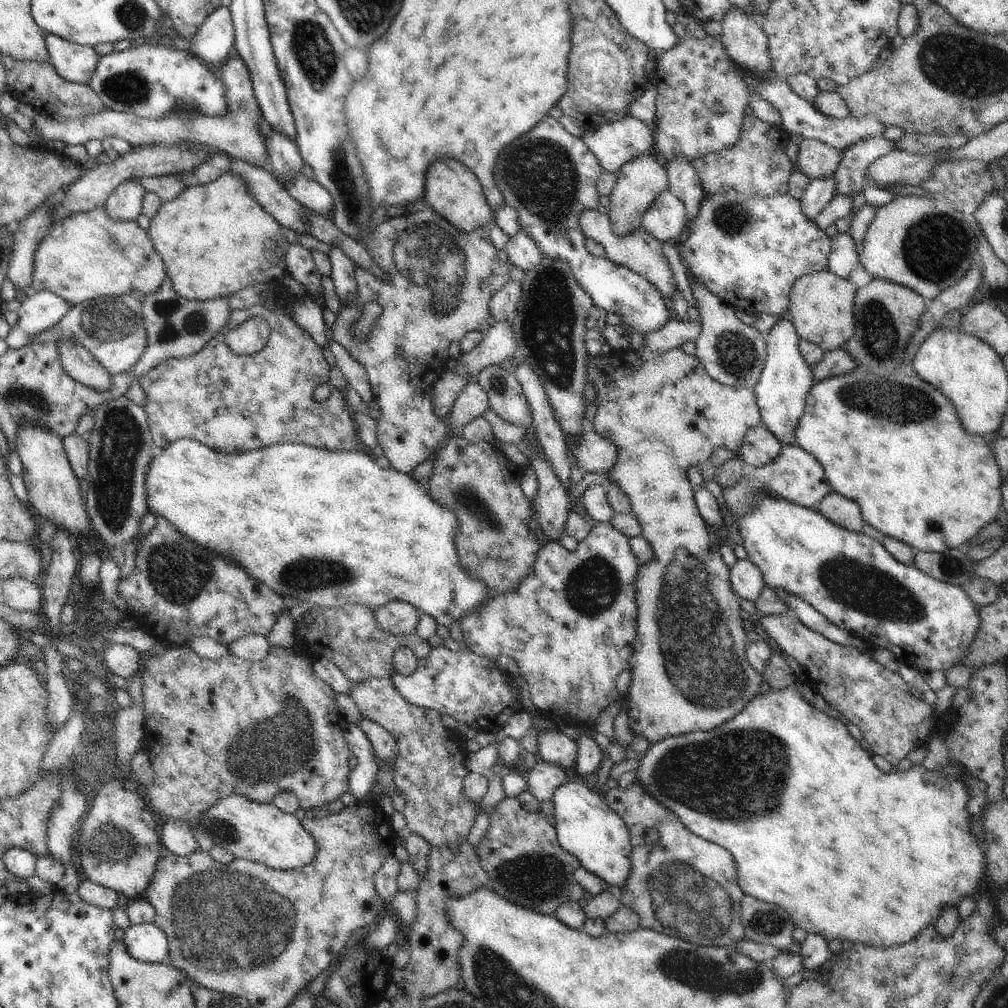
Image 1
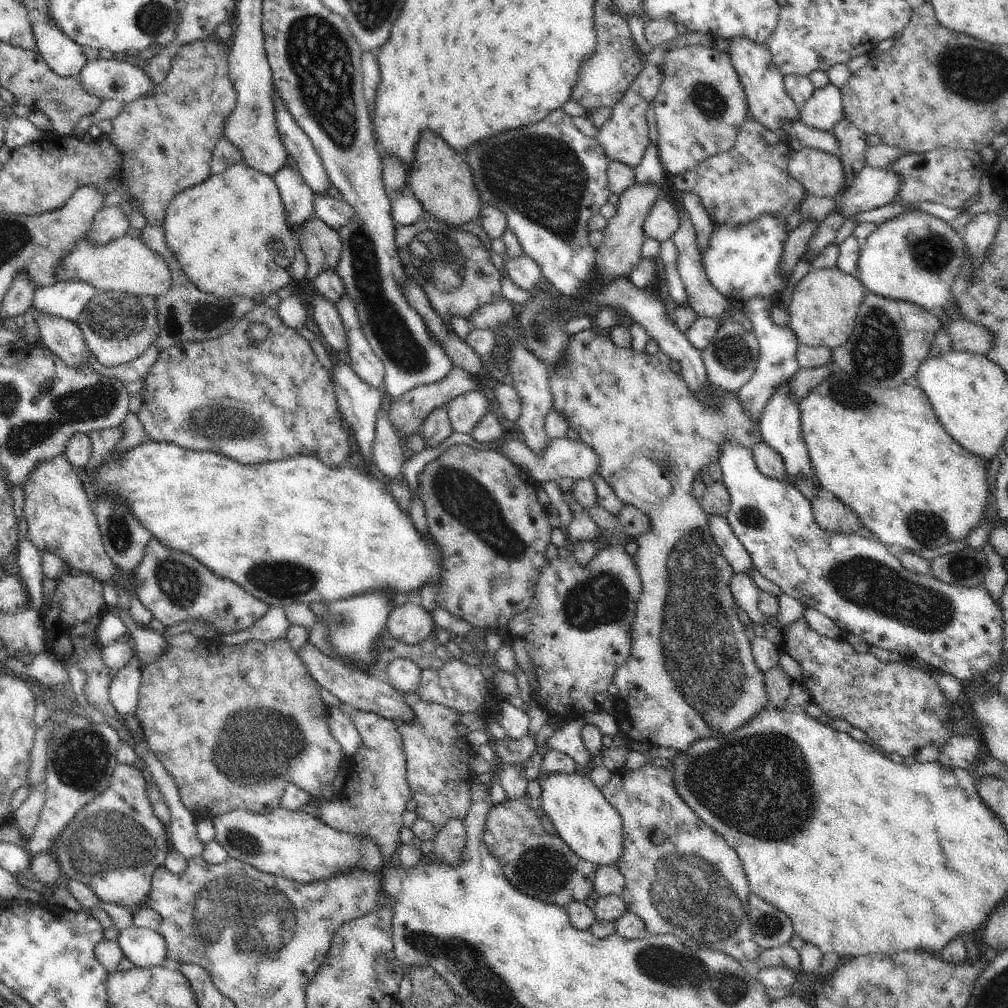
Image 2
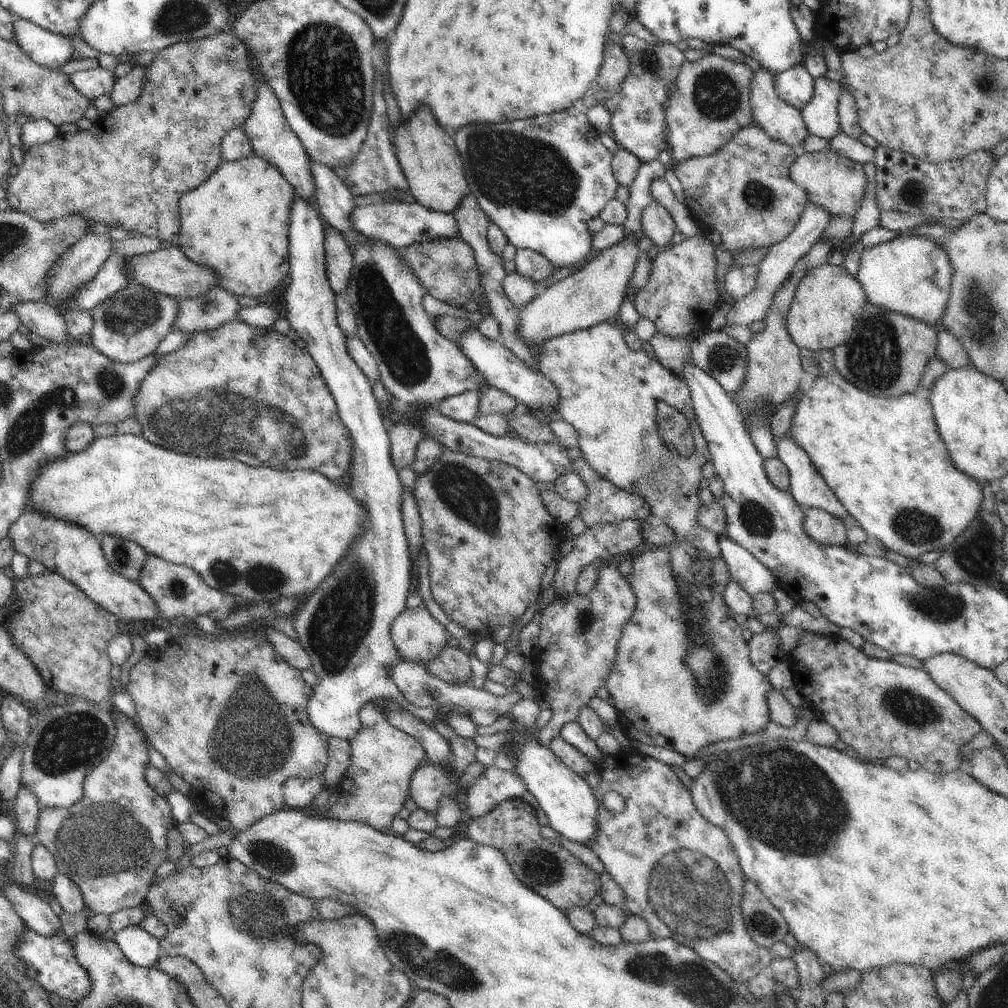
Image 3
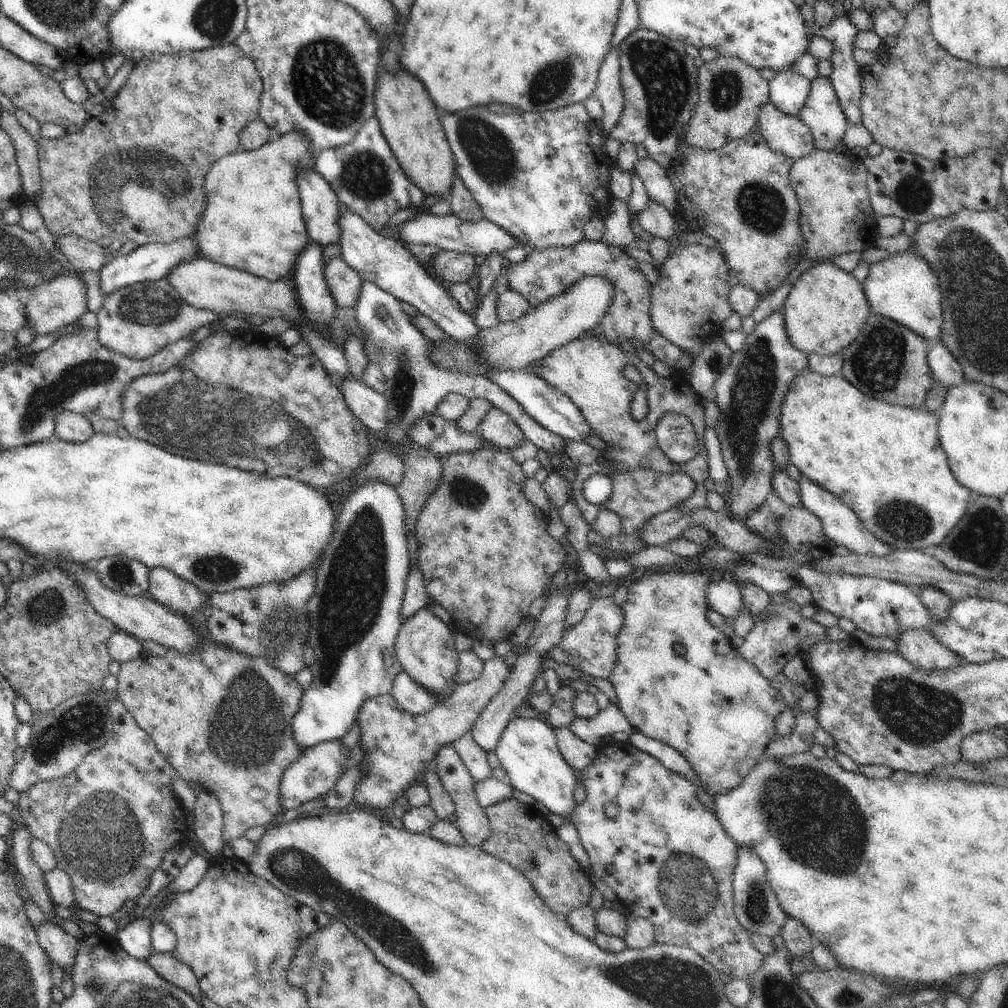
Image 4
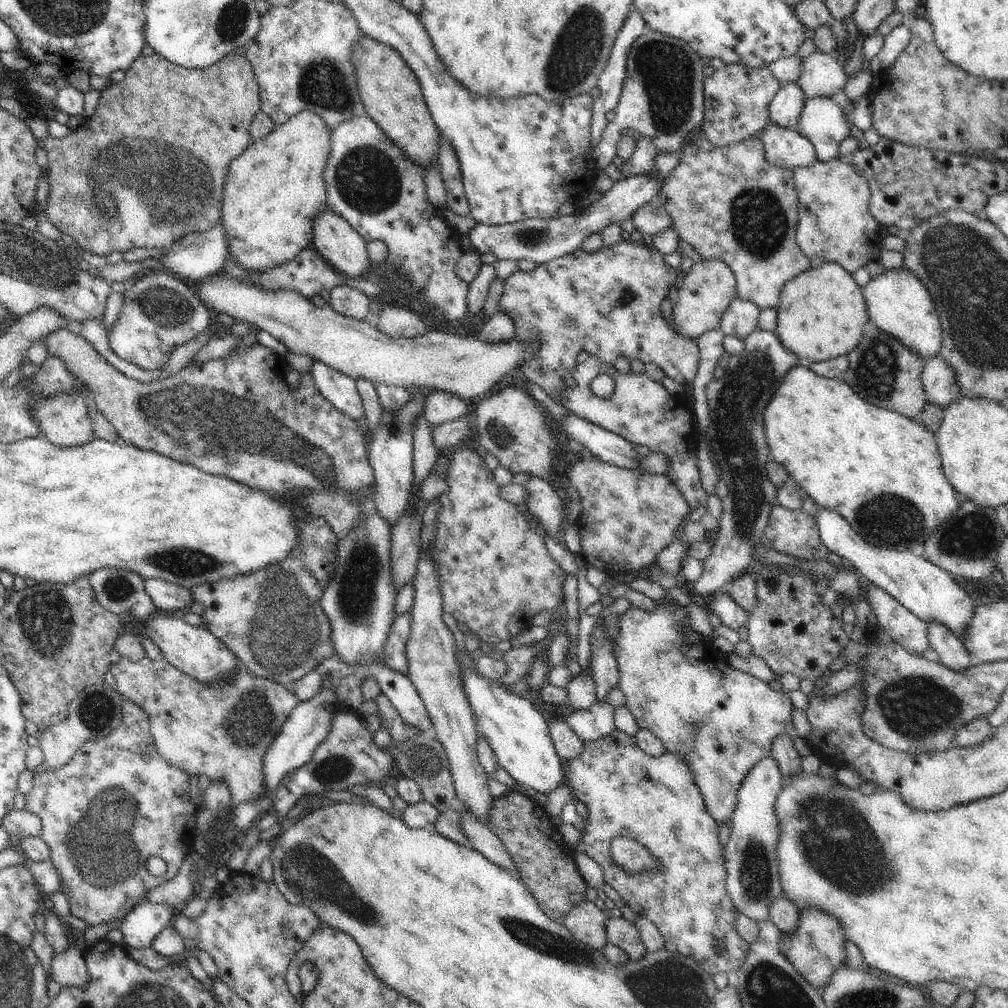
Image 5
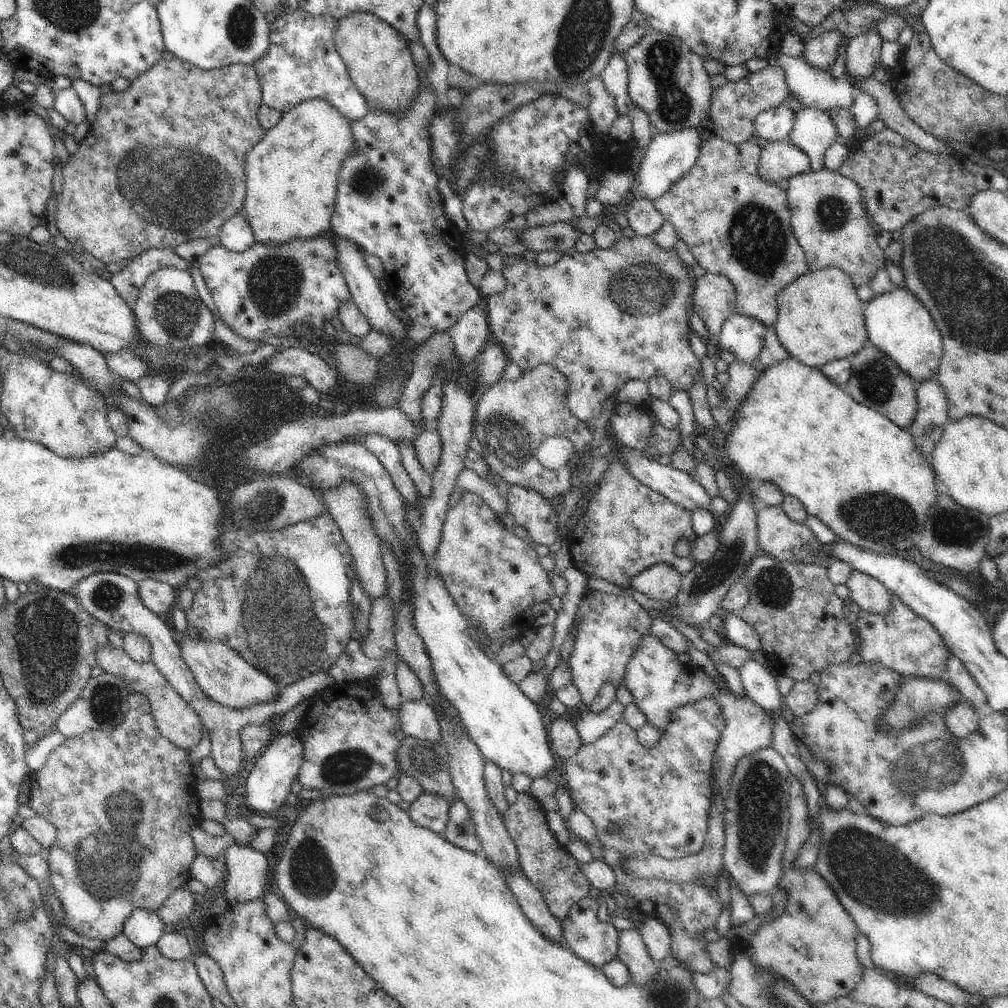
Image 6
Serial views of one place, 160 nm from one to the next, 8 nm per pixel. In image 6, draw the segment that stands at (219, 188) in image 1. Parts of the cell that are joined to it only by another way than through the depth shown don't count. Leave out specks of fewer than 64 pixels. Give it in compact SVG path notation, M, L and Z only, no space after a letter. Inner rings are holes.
M308 99L298 103L280 119L274 128L248 152L245 158L246 198L242 212L249 216L256 243L277 247L300 237L311 239L328 232L335 209L338 173L342 163L356 151L353 121L324 99Z

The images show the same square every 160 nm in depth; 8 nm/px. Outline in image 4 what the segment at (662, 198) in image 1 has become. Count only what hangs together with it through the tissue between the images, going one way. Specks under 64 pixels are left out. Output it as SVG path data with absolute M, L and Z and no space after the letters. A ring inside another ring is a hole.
M652 199L645 205L645 208L637 216L638 225L642 230L648 230L654 237L669 240L675 233L675 218L673 214Z

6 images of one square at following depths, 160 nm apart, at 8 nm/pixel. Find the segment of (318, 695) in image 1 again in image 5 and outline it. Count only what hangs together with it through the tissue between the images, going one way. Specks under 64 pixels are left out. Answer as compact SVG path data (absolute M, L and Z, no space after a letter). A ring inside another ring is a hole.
M148 655L139 661L120 657L118 662L111 664L109 670L117 680L115 689L147 712L158 753L172 766L181 768L189 776L205 774L210 777L211 782L224 779L232 793L230 811L249 800L259 799L265 793L264 755L281 725L300 702L290 688L284 688L273 680L254 676L244 667L230 681L209 687L184 674L165 658L153 661Z

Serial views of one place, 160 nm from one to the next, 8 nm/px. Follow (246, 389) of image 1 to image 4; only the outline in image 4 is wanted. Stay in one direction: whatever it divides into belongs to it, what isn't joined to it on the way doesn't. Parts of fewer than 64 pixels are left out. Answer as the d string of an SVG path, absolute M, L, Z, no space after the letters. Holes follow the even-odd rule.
M243 329L224 331L219 335L208 336L199 342L199 346L192 351L183 361L164 374L147 374L135 378L124 390L121 396L122 414L118 422L129 432L130 437L148 441L172 454L186 458L196 458L202 462L216 462L236 466L240 470L250 470L258 476L286 476L303 482L312 488L325 490L352 478L359 472L365 462L370 458L368 444L368 428L359 421L353 412L346 406L344 397L336 386L325 366L314 356L296 357L290 349L286 348L279 339L262 333L248 332Z

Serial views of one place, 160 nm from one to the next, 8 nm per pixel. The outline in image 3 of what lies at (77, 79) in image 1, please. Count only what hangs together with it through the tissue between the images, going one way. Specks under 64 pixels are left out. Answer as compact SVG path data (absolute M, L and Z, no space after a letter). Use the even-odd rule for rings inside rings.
M15 18L14 40L24 54L28 54L35 64L54 71L61 71L74 54L74 45L70 38L44 30L32 20Z

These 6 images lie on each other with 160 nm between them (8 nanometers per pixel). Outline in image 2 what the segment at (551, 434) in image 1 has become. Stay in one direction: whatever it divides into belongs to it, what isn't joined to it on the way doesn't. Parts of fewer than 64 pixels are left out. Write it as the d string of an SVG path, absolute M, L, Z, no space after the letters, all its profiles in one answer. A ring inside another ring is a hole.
M571 491L565 493L564 498L573 513L567 533L567 542L570 542L570 548L582 540L591 540L592 542L598 540L598 537L601 536L600 527L590 518L583 506L573 498Z

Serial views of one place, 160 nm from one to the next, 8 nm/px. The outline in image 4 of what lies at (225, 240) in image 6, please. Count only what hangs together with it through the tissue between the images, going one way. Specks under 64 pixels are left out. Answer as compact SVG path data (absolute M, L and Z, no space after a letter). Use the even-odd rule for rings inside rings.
M180 237L171 243L148 243L139 246L133 252L127 255L111 258L100 270L101 293L106 297L114 291L121 288L146 281L159 281L166 279L172 272L172 268L176 268L185 261L193 261L199 259L203 254L197 247L197 240L194 237Z

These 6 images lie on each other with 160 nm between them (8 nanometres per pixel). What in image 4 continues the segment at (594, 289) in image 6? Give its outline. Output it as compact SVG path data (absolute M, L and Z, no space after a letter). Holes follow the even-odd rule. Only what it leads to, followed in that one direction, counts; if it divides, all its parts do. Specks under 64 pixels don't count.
M582 239L571 247L548 247L544 250L535 250L528 254L525 261L512 264L505 270L508 276L508 284L505 288L519 292L529 304L529 311L538 308L554 297L563 295L572 285L581 278L601 276L607 278L613 286L614 294L608 306L607 313L600 318L594 329L588 329L582 336L596 337L608 343L620 345L624 340L640 340L646 351L653 352L658 360L683 372L690 370L696 355L686 352L667 341L652 326L650 318L651 290L653 284L647 279L636 259L629 256L624 249L613 247L604 241L587 241Z

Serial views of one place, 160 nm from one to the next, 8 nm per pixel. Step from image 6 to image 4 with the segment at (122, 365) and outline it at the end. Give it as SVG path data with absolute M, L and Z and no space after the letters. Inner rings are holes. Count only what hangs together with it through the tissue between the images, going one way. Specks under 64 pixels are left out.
M166 279L136 283L114 291L105 297L97 314L98 340L109 349L132 359L146 360L160 352L165 346L188 339L202 327L208 326L219 317L208 309L197 309L184 300L180 293Z

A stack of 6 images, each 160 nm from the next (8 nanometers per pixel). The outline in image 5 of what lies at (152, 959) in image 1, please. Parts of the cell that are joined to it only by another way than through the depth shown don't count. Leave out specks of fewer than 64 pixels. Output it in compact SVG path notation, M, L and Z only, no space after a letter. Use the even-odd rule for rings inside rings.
M144 901L136 905L120 923L123 942L132 948L145 949L166 927L172 925L176 910L171 906Z

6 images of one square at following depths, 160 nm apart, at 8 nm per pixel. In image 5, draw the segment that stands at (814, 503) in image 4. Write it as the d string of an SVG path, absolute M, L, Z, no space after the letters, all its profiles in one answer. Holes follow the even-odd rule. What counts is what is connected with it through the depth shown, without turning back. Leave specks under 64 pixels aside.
M817 506L815 521L818 524L820 540L830 553L848 560L858 575L864 576L870 583L891 594L914 616L926 624L943 624L964 644L977 605L964 587L954 581L953 575L924 557L914 555L911 550L897 551L867 543L856 534L850 523L838 511Z

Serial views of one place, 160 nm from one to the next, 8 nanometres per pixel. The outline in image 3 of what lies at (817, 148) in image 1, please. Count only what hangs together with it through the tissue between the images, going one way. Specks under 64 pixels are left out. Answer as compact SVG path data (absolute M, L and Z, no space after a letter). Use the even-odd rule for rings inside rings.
M832 149L814 153L800 152L789 169L789 174L793 182L806 190L809 202L826 208L832 216L828 228L821 236L822 240L830 240L833 250L846 252L850 248L850 245L846 245L846 238L852 236L852 225L865 194L866 174L862 164L840 156Z

